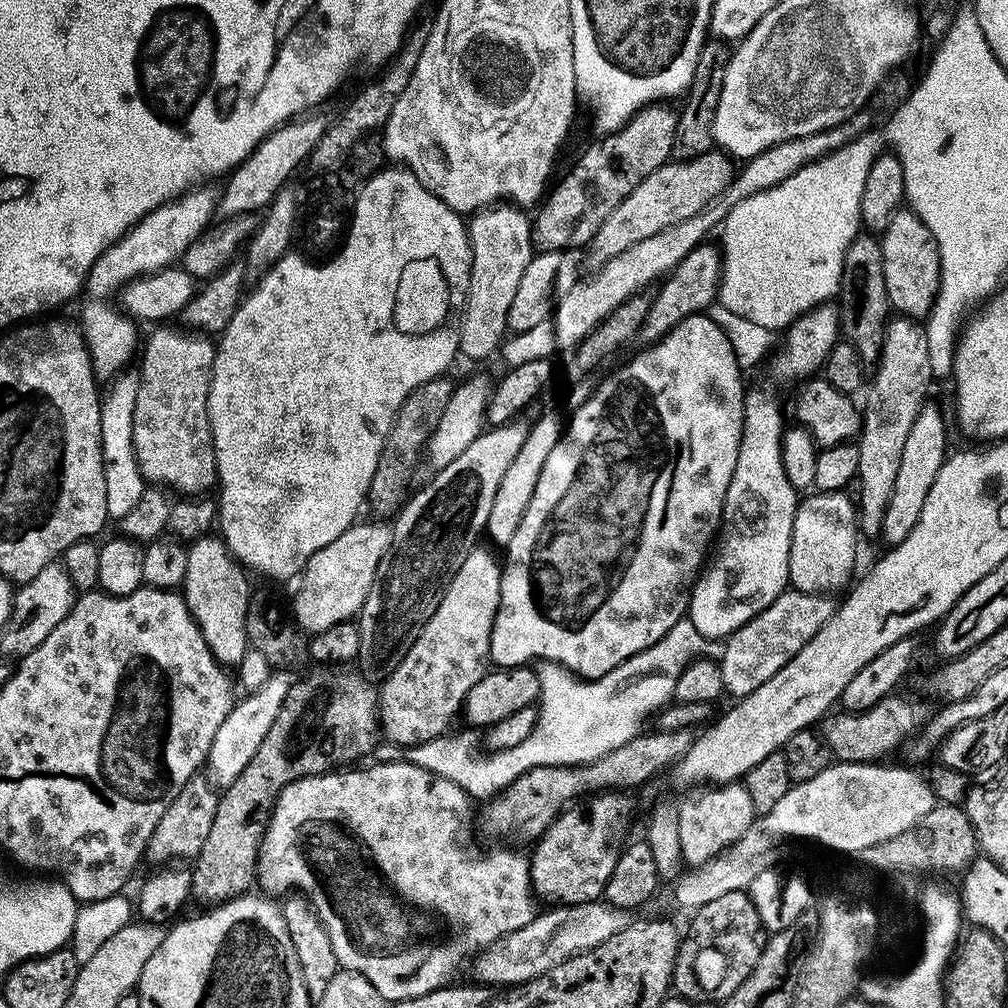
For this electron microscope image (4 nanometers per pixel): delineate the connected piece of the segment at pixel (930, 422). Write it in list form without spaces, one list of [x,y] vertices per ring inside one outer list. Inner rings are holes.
[[[925,402],[918,410],[918,418],[914,418],[914,426],[910,426],[910,434],[906,437],[906,447],[902,449],[894,491],[890,493],[890,506],[886,506],[886,518],[882,520],[880,531],[882,540],[885,540],[885,545],[888,546],[900,544],[902,538],[906,538],[910,530],[914,530],[922,514],[926,494],[930,494],[930,486],[934,486],[934,478],[938,478],[938,470],[942,470],[946,453],[949,451],[944,412],[938,405],[932,403]]]

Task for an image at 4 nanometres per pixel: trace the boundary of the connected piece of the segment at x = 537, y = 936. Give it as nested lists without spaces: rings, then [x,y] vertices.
[[[607,902],[552,906],[544,911],[522,926],[522,930],[514,930],[484,949],[475,961],[476,976],[480,979],[477,981],[481,985],[515,986],[530,982],[570,957],[602,946],[606,938],[614,938],[614,934],[626,930],[630,923],[629,913],[625,909],[614,908]]]

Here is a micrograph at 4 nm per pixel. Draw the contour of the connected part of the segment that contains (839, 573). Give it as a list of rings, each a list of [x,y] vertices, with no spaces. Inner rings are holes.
[[[843,491],[821,492],[799,501],[794,514],[794,530],[790,538],[788,583],[795,591],[815,596],[847,589],[853,579],[858,541],[858,508]],[[849,579],[849,580],[848,580]]]

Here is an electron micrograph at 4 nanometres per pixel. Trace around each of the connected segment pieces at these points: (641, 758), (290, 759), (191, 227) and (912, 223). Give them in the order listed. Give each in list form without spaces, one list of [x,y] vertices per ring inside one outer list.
[[[689,729],[669,732],[644,730],[618,750],[589,764],[540,766],[531,769],[489,799],[481,812],[479,809],[478,824],[480,820],[480,828],[488,836],[508,836],[512,832],[516,840],[535,842],[569,804],[605,790],[633,790],[639,784],[646,783],[651,776],[658,775],[663,768],[664,771],[671,769],[672,765],[692,749],[693,739],[693,733]]]
[[[328,666],[325,667],[323,670],[316,670],[320,672],[312,672],[309,676],[304,677],[302,680],[297,679],[295,683],[293,683],[292,689],[286,694],[286,698],[284,699],[284,705],[278,710],[278,718],[274,718],[274,726],[270,726],[270,730],[266,730],[266,738],[262,738],[262,746],[258,746],[258,752],[254,754],[254,758],[250,759],[250,762],[247,763],[246,768],[242,770],[241,774],[238,775],[238,778],[235,778],[232,785],[225,787],[223,791],[220,792],[220,801],[218,802],[218,814],[214,814],[214,823],[210,825],[210,834],[206,838],[206,843],[202,845],[202,850],[196,856],[194,863],[191,865],[190,871],[192,874],[192,896],[195,899],[200,899],[204,906],[215,906],[218,904],[224,903],[226,900],[233,900],[236,896],[243,896],[245,894],[251,893],[253,891],[254,885],[256,884],[256,859],[258,858],[258,854],[260,853],[260,843],[262,842],[262,838],[264,837],[264,831],[268,828],[268,817],[272,811],[272,808],[276,804],[276,799],[278,798],[278,794],[282,791],[285,786],[294,782],[298,778],[306,778],[307,776],[321,776],[324,772],[330,772],[333,770],[340,770],[343,769],[345,766],[352,766],[355,765],[357,762],[363,761],[360,760],[363,756],[371,757],[373,752],[381,743],[382,740],[382,729],[380,727],[380,697],[378,695],[378,688],[373,681],[369,680],[368,677],[364,674],[363,671],[357,670],[355,667],[352,666]]]
[[[197,186],[174,200],[167,200],[162,206],[158,206],[150,214],[146,214],[132,227],[118,242],[114,242],[105,252],[100,255],[92,266],[91,273],[86,281],[86,292],[92,296],[108,296],[124,287],[130,280],[141,276],[153,275],[163,268],[171,268],[183,257],[185,250],[201,236],[204,229],[213,223],[218,212],[217,189],[208,188],[212,186]]]
[[[901,210],[894,214],[879,241],[889,305],[895,311],[897,308],[901,317],[923,321],[932,313],[940,289],[940,247],[934,234],[930,234],[926,222],[916,212]]]

